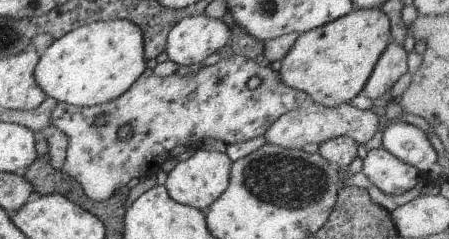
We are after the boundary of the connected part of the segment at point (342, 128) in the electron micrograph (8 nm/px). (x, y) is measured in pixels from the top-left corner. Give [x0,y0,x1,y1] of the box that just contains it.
[264,102,381,149]

